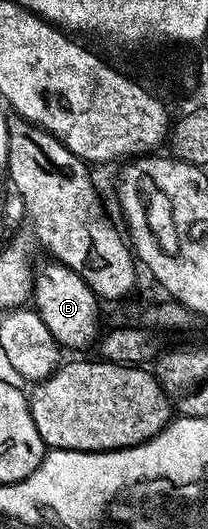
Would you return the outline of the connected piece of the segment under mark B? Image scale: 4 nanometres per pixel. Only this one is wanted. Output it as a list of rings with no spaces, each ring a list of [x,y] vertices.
[[[57,262],[49,263],[43,268],[39,267],[34,277],[33,307],[40,314],[44,326],[52,330],[52,338],[56,338],[56,342],[63,349],[86,348],[90,343],[91,347],[100,336],[100,331],[98,332],[99,297],[95,296],[94,291],[86,285],[84,278],[80,278],[80,274]]]

